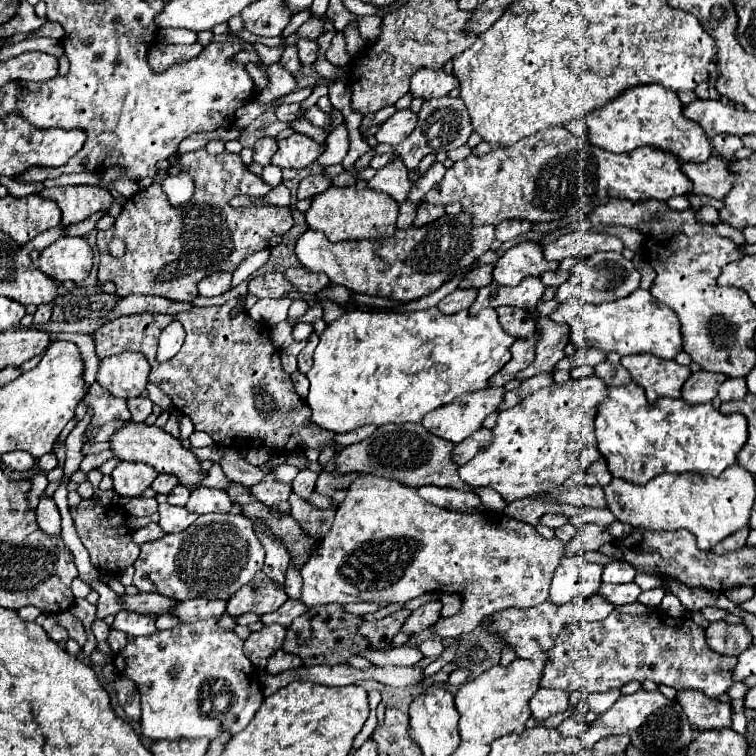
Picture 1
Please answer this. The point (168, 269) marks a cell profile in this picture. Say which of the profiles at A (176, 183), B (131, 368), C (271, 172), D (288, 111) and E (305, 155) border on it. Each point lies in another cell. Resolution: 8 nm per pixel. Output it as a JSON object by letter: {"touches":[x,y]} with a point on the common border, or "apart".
{"A":{"touches":[166,194]},"B":"apart","C":{"touches":[266,182]},"D":"apart","E":"apart"}

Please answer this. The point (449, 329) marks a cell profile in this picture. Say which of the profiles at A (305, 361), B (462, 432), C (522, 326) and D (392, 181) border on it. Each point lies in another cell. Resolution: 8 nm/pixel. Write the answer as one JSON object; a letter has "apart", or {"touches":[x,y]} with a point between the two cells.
{"A":{"touches":[312,355]},"B":{"touches":[453,401]},"C":{"touches":[502,326]},"D":"apart"}

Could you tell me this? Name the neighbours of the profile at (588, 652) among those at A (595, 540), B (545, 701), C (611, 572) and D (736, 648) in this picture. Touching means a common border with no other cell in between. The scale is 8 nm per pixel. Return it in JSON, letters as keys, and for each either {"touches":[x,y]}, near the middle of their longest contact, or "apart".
{"A":"apart","B":{"touches":[556,689]},"C":"apart","D":{"touches":[712,649]}}

